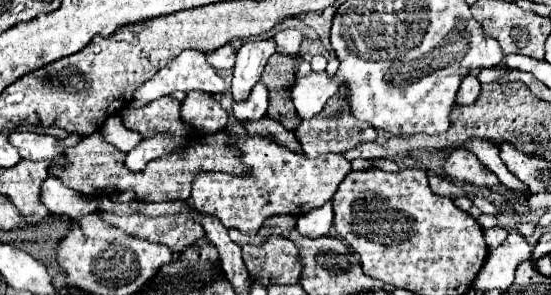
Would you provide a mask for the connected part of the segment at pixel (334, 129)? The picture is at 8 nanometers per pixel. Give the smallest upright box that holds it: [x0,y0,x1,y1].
[295,94,377,158]

